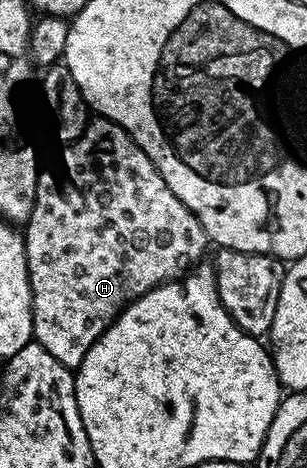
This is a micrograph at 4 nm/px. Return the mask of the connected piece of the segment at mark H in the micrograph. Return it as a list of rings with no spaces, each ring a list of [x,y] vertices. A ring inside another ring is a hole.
[[[108,120],[90,121],[81,137],[76,142],[68,143],[62,150],[65,151],[46,170],[44,167],[37,175],[35,204],[29,221],[23,226],[23,253],[29,265],[29,287],[33,293],[33,337],[42,348],[51,352],[51,356],[55,356],[55,360],[59,360],[64,366],[76,368],[81,365],[81,361],[87,356],[95,340],[99,340],[102,332],[116,320],[118,314],[130,302],[142,298],[147,291],[154,290],[156,286],[180,278],[182,274],[189,273],[198,265],[204,259],[201,257],[205,254],[207,239],[199,220],[177,199],[175,192],[167,188],[163,176],[157,170],[157,165],[137,147],[131,135],[122,126],[117,126]]]

